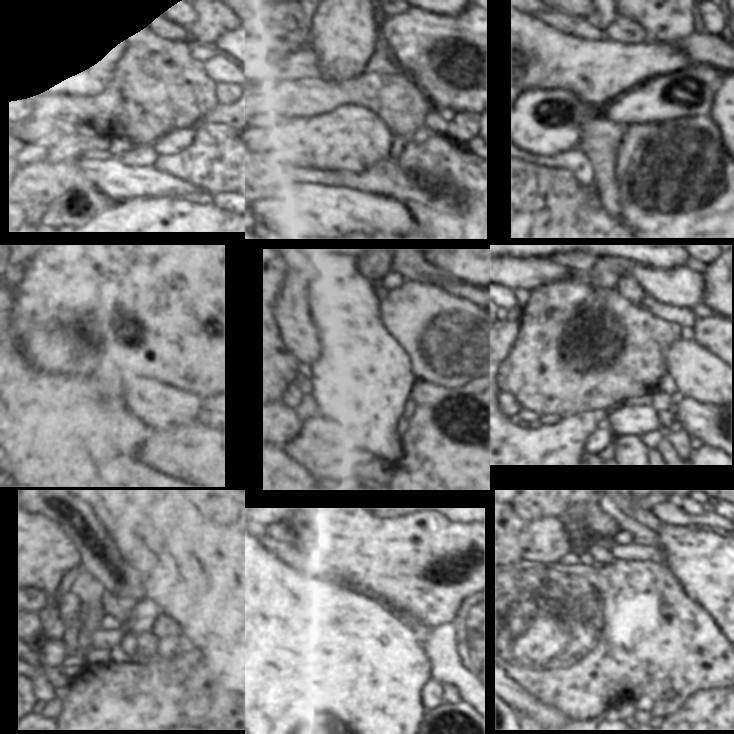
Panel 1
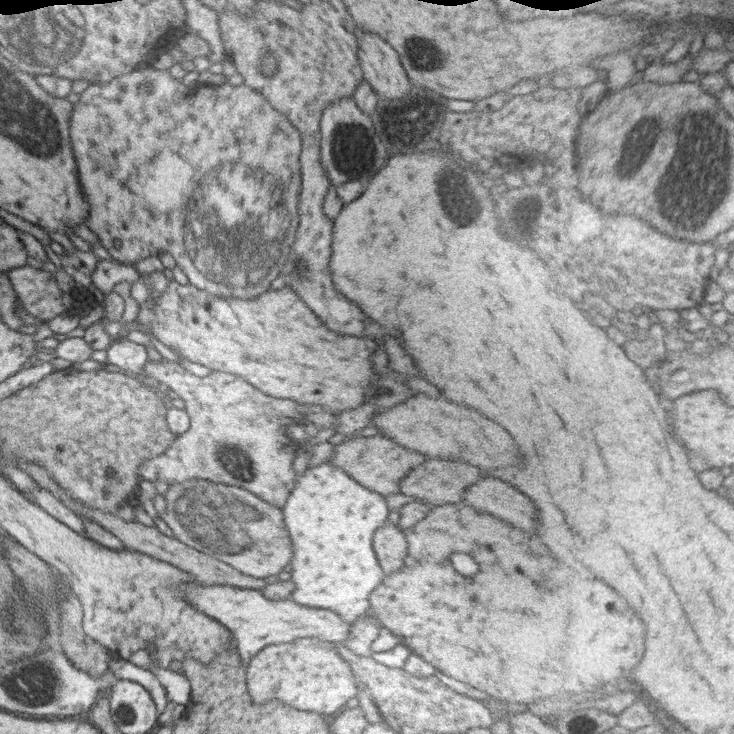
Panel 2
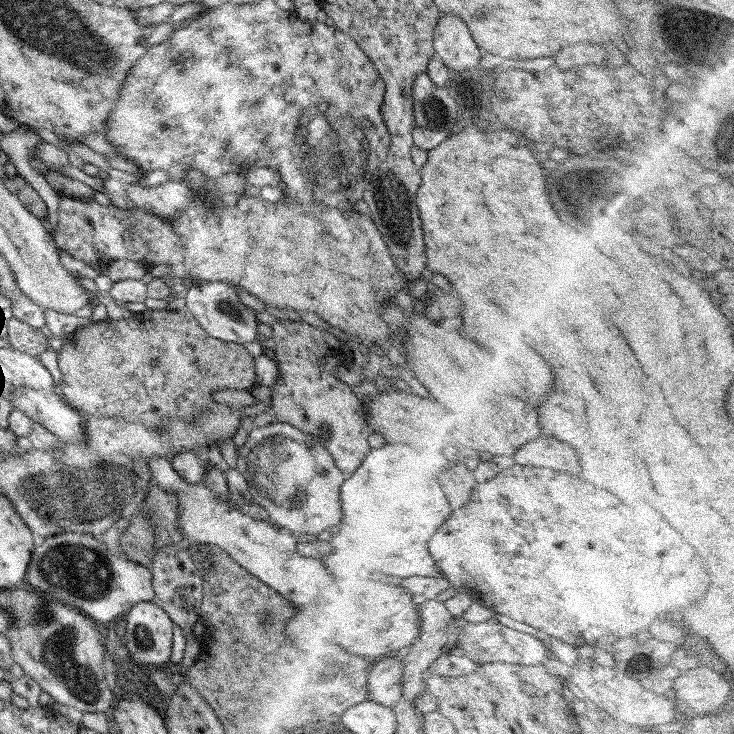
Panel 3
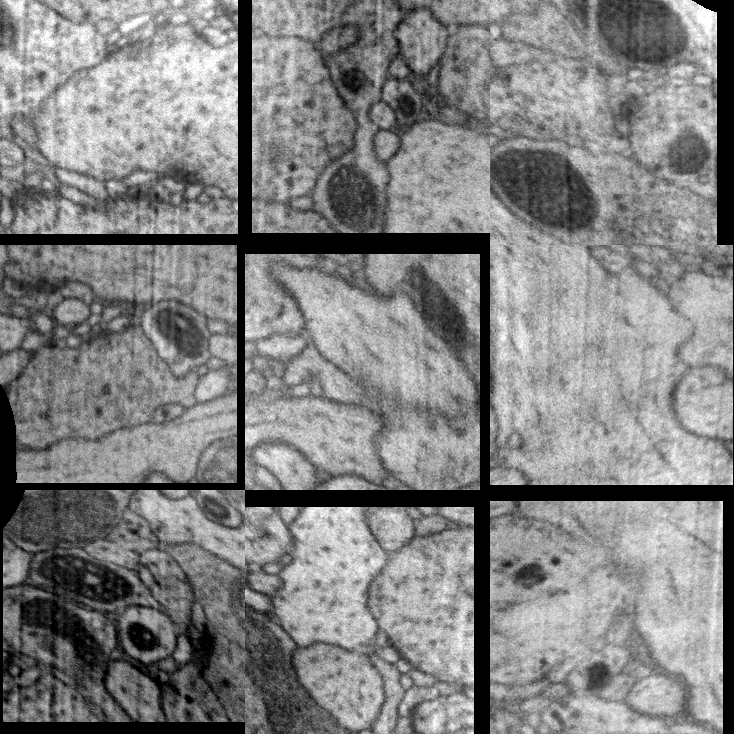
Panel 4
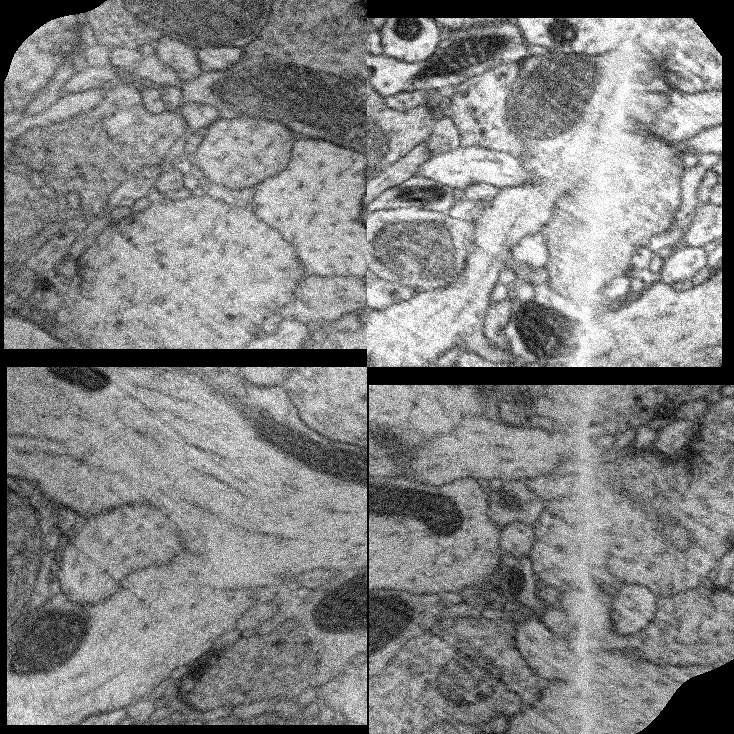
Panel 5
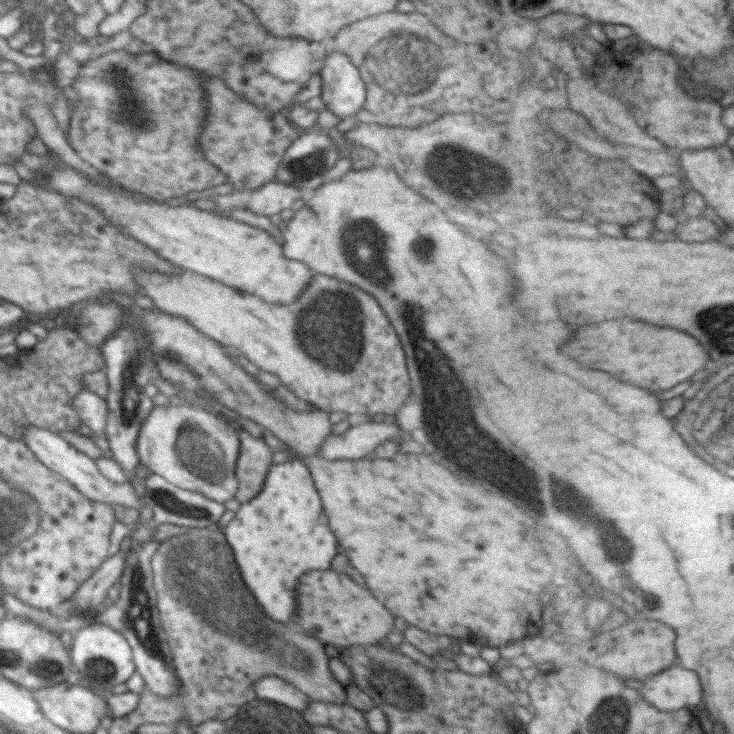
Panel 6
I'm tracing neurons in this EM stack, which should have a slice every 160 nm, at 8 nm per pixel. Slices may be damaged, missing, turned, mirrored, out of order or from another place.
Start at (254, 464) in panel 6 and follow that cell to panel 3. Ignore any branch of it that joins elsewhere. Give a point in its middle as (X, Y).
(310, 397)

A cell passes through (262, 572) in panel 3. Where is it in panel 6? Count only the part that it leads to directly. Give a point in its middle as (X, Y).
(51, 450)

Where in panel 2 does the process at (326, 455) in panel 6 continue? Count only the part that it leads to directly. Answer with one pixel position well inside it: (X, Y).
(497, 498)

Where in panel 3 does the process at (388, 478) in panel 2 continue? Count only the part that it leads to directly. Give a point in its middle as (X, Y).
(401, 418)

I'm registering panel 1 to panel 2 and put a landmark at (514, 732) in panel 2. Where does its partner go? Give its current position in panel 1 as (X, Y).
(132, 174)

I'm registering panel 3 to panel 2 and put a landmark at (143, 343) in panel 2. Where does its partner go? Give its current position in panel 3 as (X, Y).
(222, 279)

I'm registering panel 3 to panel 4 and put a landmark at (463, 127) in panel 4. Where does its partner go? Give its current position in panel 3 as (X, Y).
(488, 152)

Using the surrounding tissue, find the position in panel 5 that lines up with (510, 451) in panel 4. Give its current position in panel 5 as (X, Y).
(271, 410)

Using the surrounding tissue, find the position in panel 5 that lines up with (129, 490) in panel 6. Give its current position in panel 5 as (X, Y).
(465, 184)

